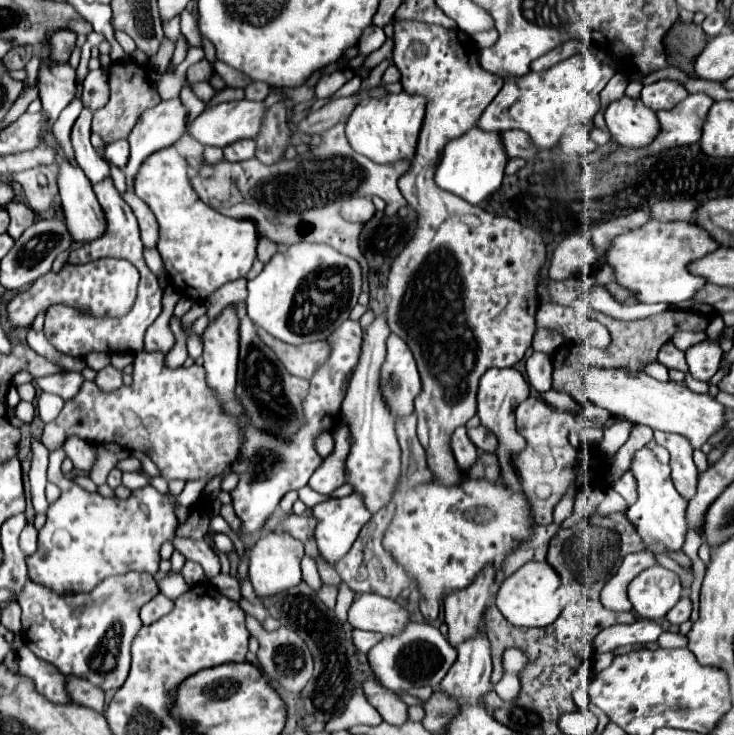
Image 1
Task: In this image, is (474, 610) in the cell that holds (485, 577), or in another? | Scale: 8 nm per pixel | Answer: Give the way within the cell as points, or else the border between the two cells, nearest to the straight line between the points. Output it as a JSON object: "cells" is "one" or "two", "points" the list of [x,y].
{"cells":"one","points":[[477,607]]}

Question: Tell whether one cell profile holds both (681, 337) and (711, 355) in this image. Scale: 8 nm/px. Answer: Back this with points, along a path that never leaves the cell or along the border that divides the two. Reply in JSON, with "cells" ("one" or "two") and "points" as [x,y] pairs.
{"cells":"two","points":[[685,351],[689,350],[692,346],[694,346],[694,344],[699,344],[700,342],[703,342],[704,340],[708,339]]}

